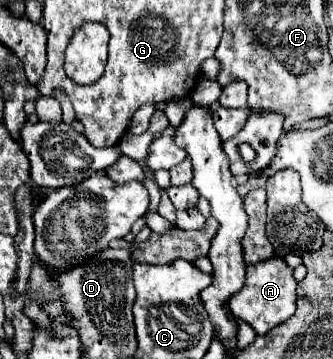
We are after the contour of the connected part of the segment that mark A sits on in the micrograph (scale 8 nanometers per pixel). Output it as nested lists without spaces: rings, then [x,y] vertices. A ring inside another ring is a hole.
[[[273,257],[255,265],[247,265],[247,281],[239,293],[229,299],[229,309],[235,317],[247,321],[257,335],[271,331],[281,321],[287,321],[295,313],[295,287],[297,281],[293,277],[293,269],[285,263],[285,259]]]

